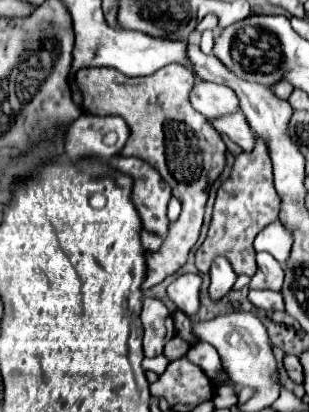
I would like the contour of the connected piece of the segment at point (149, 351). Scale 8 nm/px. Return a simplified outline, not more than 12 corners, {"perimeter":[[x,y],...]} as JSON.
{"perimeter":[[143,300],[140,319],[145,357],[163,353],[175,335],[168,308]]}

